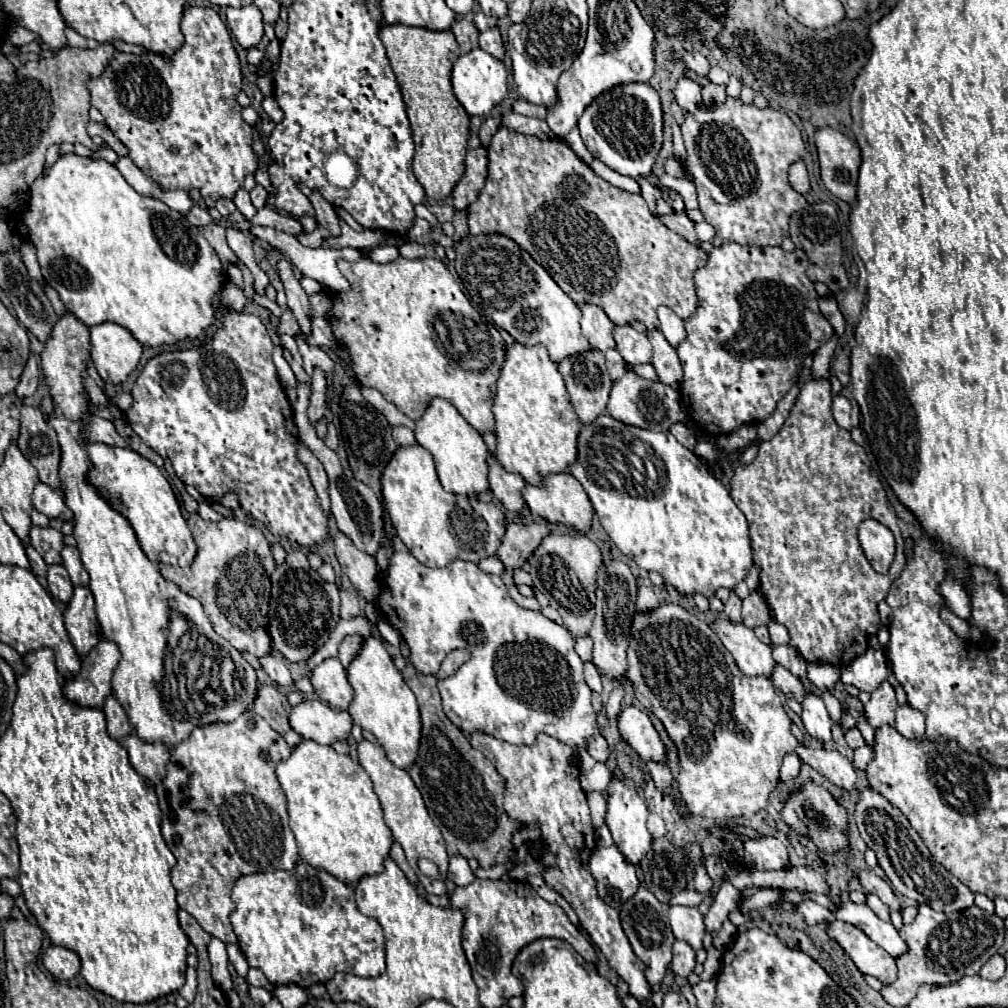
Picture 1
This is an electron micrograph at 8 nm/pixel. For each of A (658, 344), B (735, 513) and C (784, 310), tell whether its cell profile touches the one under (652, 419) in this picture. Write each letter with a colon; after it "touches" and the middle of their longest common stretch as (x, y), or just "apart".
A: touches (667, 384)
B: touches (634, 425)
C: touches (683, 404)

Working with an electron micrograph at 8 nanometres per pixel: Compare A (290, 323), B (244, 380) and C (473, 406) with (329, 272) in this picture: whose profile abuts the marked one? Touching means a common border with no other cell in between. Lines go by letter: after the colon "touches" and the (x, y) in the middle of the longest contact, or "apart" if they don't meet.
A: apart
B: apart
C: touches (343, 274)

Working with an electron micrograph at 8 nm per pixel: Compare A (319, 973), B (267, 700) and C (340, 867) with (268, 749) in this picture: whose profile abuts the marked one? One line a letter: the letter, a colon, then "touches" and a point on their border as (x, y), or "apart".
A: touches (233, 888)
B: touches (266, 721)
C: touches (286, 802)

